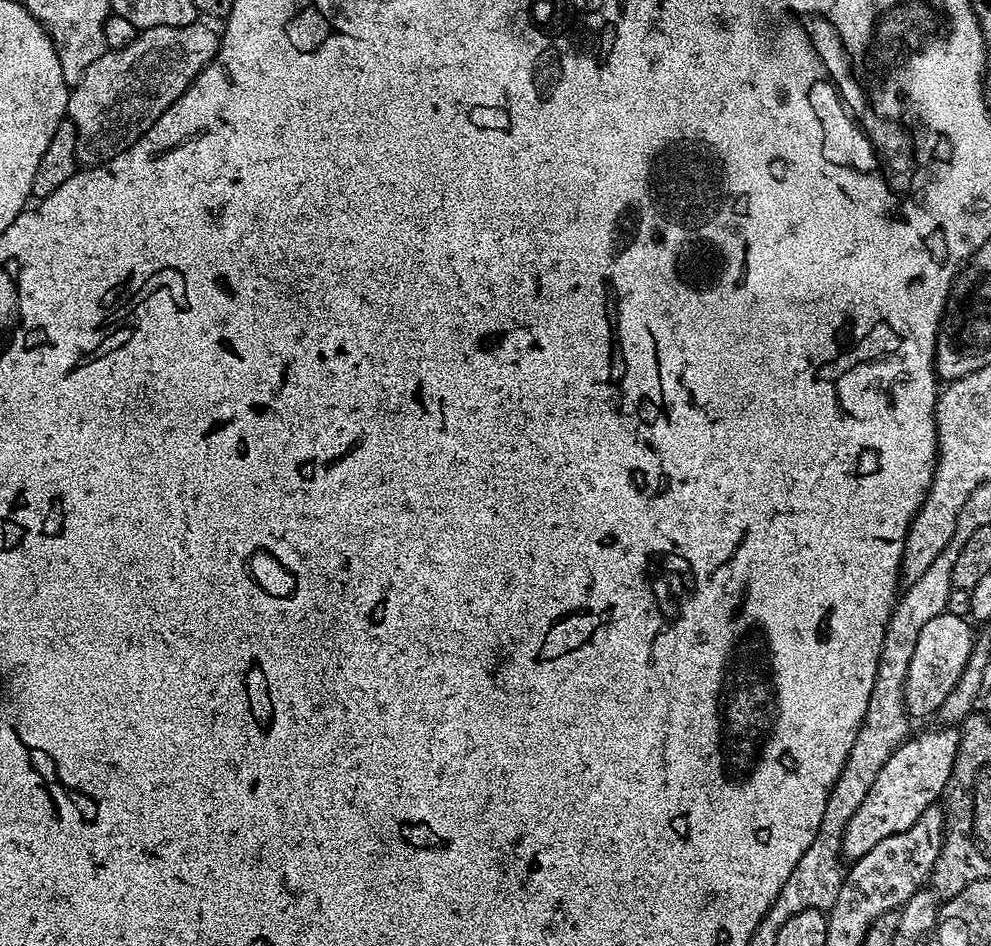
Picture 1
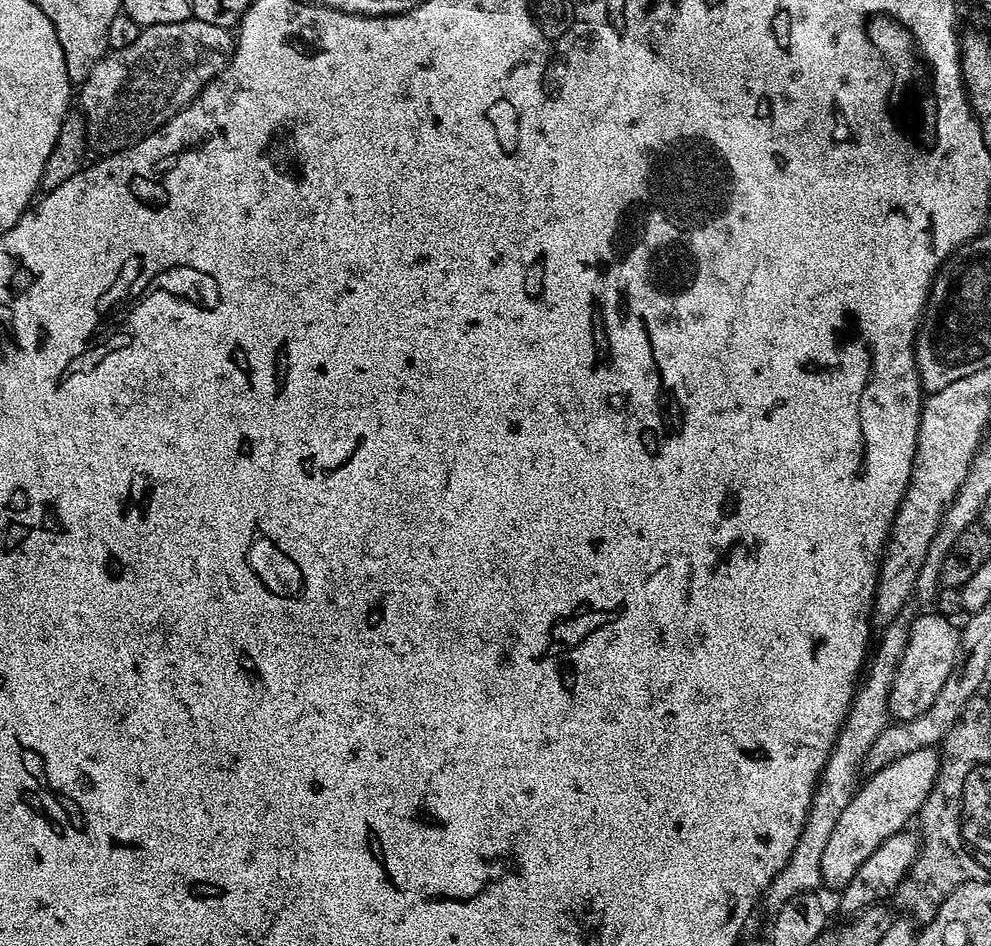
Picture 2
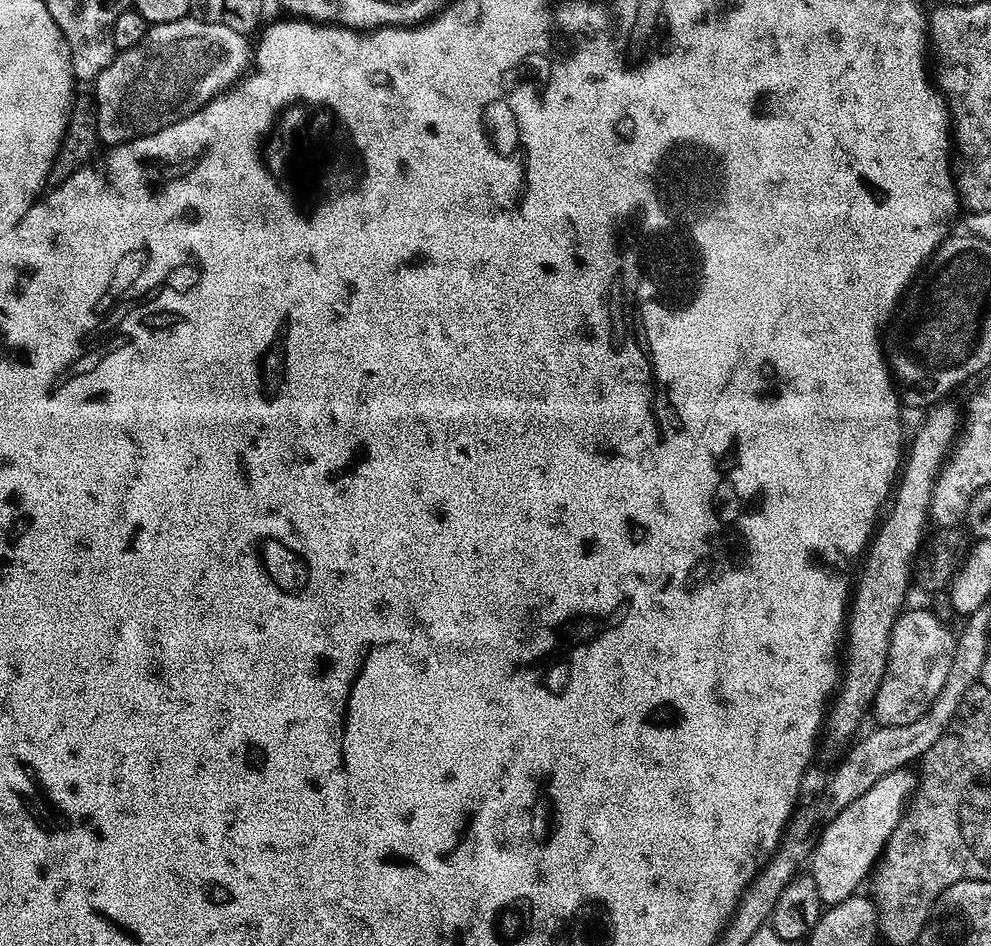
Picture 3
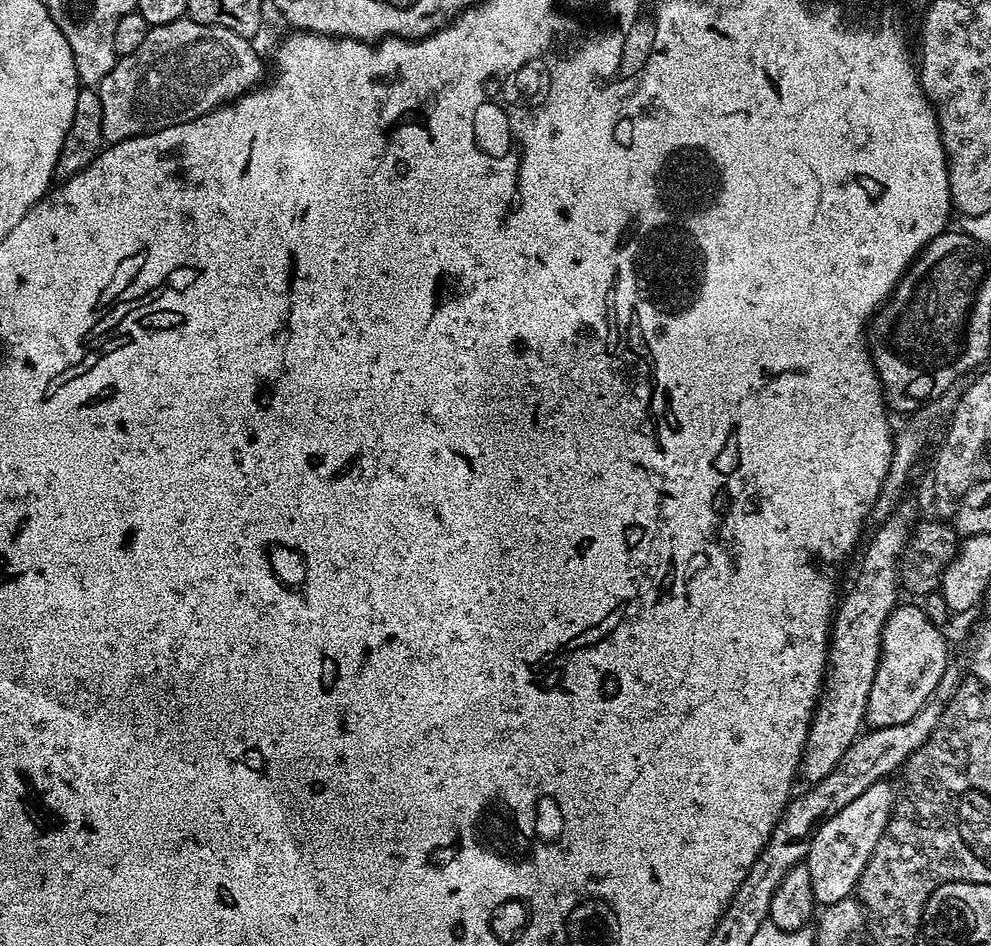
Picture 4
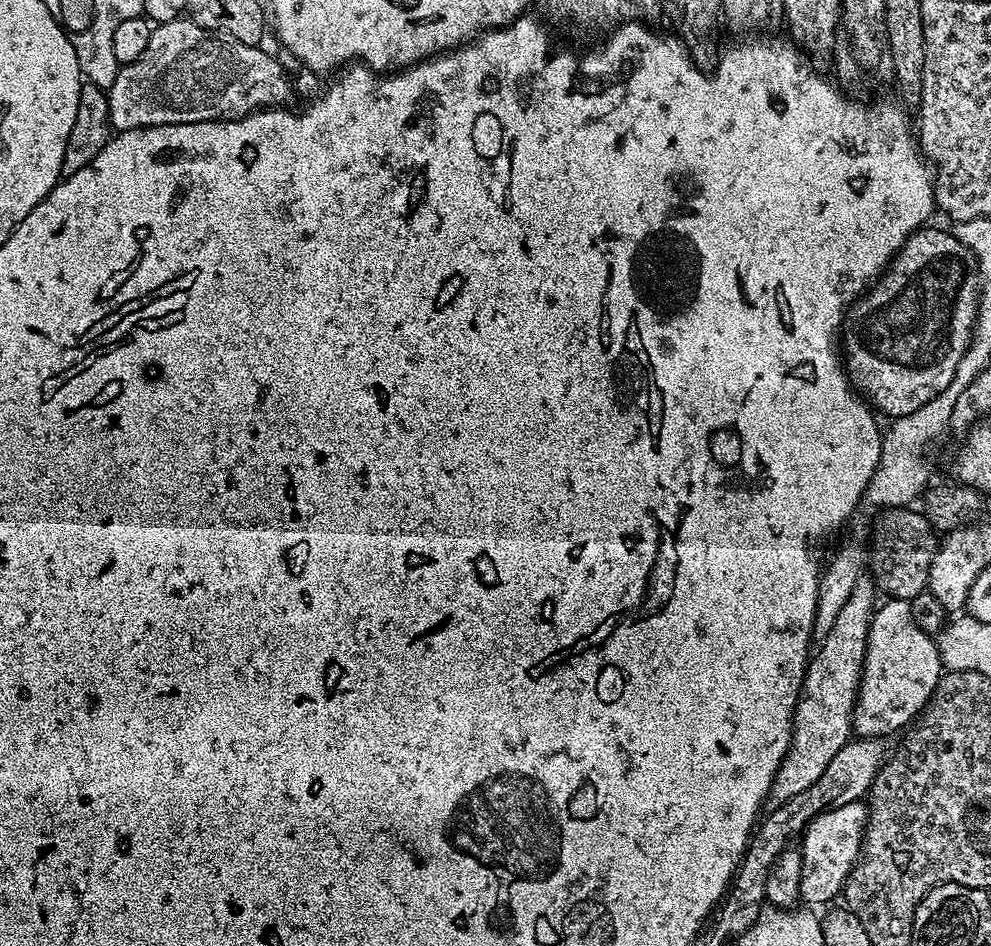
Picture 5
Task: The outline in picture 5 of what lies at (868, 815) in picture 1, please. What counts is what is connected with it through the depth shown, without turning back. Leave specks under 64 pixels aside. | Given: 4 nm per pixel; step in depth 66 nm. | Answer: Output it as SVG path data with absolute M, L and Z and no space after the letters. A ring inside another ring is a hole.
M855 800L849 804L843 804L842 806L824 812L809 822L798 844L798 851L801 858L799 899L803 903L808 903L805 905L816 906L812 904L826 904L825 906L828 906L833 903L831 900L835 896L837 899L843 893L846 878L850 874L852 867L856 865L856 859L860 856L860 843L864 841L864 828L866 825L868 825L868 806L867 803L861 802L860 800Z

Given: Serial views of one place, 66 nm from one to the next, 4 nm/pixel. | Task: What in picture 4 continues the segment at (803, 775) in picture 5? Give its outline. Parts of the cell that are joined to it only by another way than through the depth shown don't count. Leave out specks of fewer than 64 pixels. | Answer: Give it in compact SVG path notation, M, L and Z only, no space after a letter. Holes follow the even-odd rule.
M901 502L889 519L872 532L872 541L860 560L856 581L845 596L843 593L832 617L824 687L820 689L820 698L808 728L804 759L800 761L800 772L808 782L826 778L865 727L866 702L870 698L870 686L874 686L874 674L878 674L882 634L889 614L898 607L896 595L902 592L901 561L913 524L911 506Z

